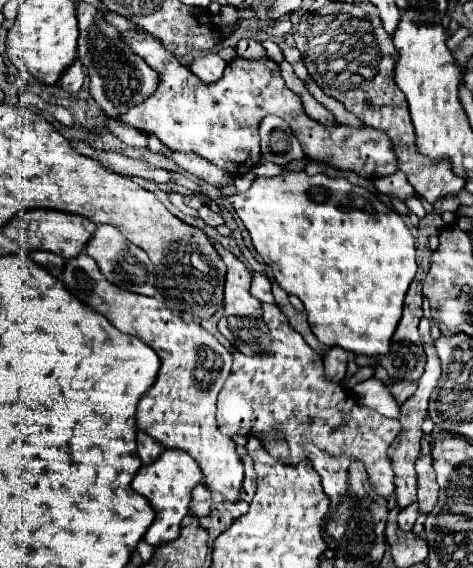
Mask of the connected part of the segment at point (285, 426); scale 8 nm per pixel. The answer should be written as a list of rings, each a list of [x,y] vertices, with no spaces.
[[[262,305],[262,319],[266,321],[270,329],[272,343],[270,347],[254,356],[234,353],[234,365],[232,375],[226,379],[220,395],[218,395],[218,427],[226,435],[254,435],[260,439],[262,447],[278,461],[284,461],[288,465],[298,465],[302,461],[308,461],[314,471],[322,479],[324,493],[332,501],[328,515],[322,519],[322,531],[326,529],[326,523],[332,519],[334,509],[338,507],[340,499],[344,499],[350,493],[348,487],[348,467],[352,461],[364,461],[370,485],[374,485],[374,491],[382,495],[386,501],[394,493],[394,473],[392,463],[388,459],[388,447],[400,433],[400,423],[396,419],[388,419],[384,415],[378,415],[378,411],[370,409],[358,409],[356,401],[344,391],[340,383],[326,383],[324,379],[324,367],[322,357],[306,345],[302,335],[294,331],[286,319],[286,315],[280,311],[278,305]]]

